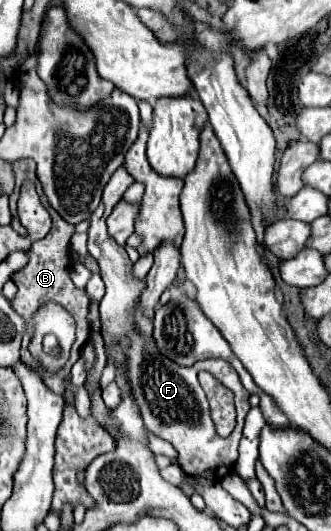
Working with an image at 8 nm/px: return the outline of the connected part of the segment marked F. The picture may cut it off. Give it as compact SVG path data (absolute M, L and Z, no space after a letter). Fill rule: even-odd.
M117 168L115 174L111 176L111 180L107 182L105 190L103 190L101 204L97 206L97 210L89 218L89 230L87 230L87 234L89 234L89 254L99 262L101 278L105 282L105 296L99 304L99 312L101 312L101 320L103 320L105 352L113 356L115 366L125 364L131 386L133 386L133 394L135 394L135 400L141 408L141 416L143 416L143 422L145 422L147 430L175 446L175 450L179 452L179 464L181 464L183 470L187 470L187 474L203 476L205 472L215 470L221 464L233 466L237 462L237 456L239 456L237 450L239 450L239 440L241 440L245 416L251 410L249 392L243 388L243 384L241 384L237 372L231 368L231 364L221 360L221 358L201 360L201 362L195 362L193 366L179 366L179 364L171 362L169 358L165 358L157 352L153 336L151 336L153 322L143 318L137 312L137 300L141 296L141 290L145 288L145 282L135 280L131 276L131 266L133 264L131 264L127 252L121 246L117 246L117 242L107 234L107 226L105 226L105 218L111 214L113 206L123 198L125 190L131 184L133 184L131 174L127 174L127 170ZM123 336L129 336L133 340L133 344L127 352L123 352L121 346L119 346L119 340ZM113 338L115 338L115 346L109 348ZM199 370L213 370L213 376L219 382L223 382L227 388L231 388L231 392L235 394L237 426L235 426L235 430L231 432L229 438L219 438L217 432L215 432L215 426L213 426L211 416L209 416L209 404L207 404L205 392L201 390L201 386L197 382L197 372Z

